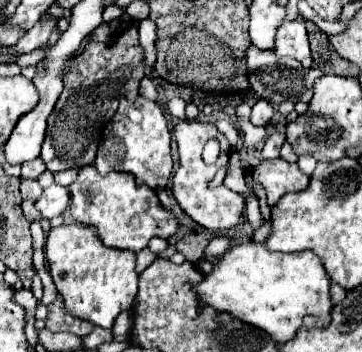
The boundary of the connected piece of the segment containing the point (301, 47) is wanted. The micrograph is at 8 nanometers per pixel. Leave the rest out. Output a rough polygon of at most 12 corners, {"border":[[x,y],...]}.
{"border":[[285,20],[275,54],[311,68],[305,20]]}

